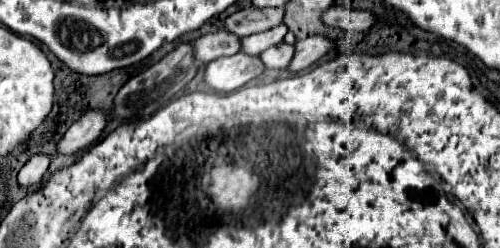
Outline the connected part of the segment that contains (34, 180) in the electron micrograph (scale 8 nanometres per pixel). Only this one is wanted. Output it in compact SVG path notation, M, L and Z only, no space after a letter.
M33 155L33 157L23 165L23 169L21 169L19 175L17 175L19 187L27 187L27 189L31 189L31 191L35 191L37 187L41 187L43 175L47 173L49 163L51 163L49 155Z

